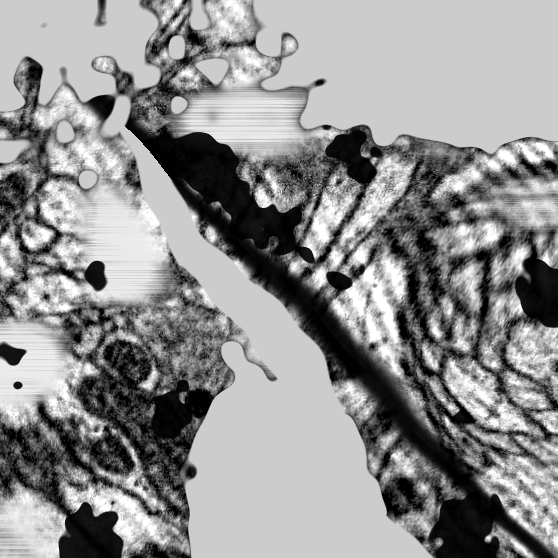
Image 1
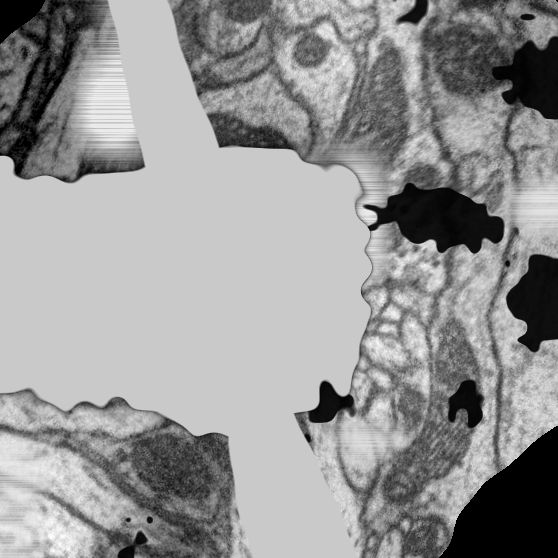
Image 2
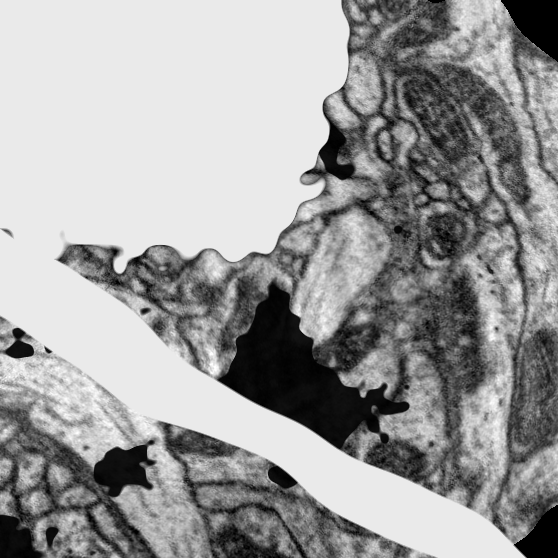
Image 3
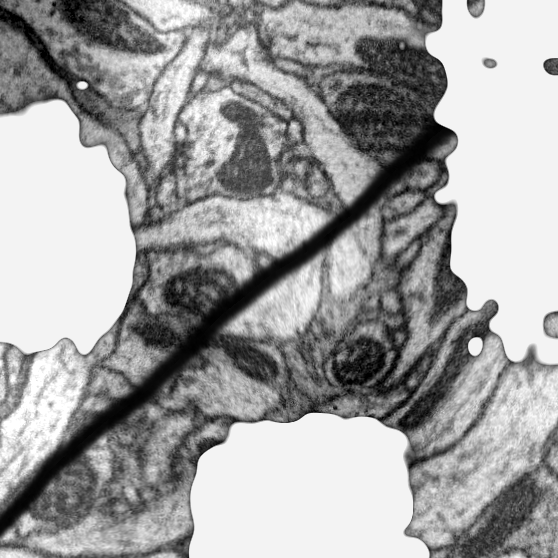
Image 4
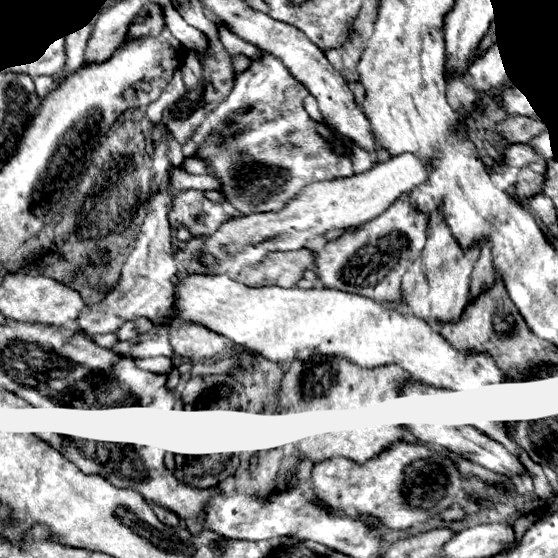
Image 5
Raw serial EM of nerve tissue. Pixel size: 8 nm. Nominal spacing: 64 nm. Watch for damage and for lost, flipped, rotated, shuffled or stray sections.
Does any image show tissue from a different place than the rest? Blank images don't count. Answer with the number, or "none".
none

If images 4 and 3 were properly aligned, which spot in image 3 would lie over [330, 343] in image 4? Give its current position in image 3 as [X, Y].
[414, 238]

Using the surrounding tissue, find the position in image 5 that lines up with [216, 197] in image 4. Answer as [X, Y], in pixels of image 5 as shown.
[316, 192]

